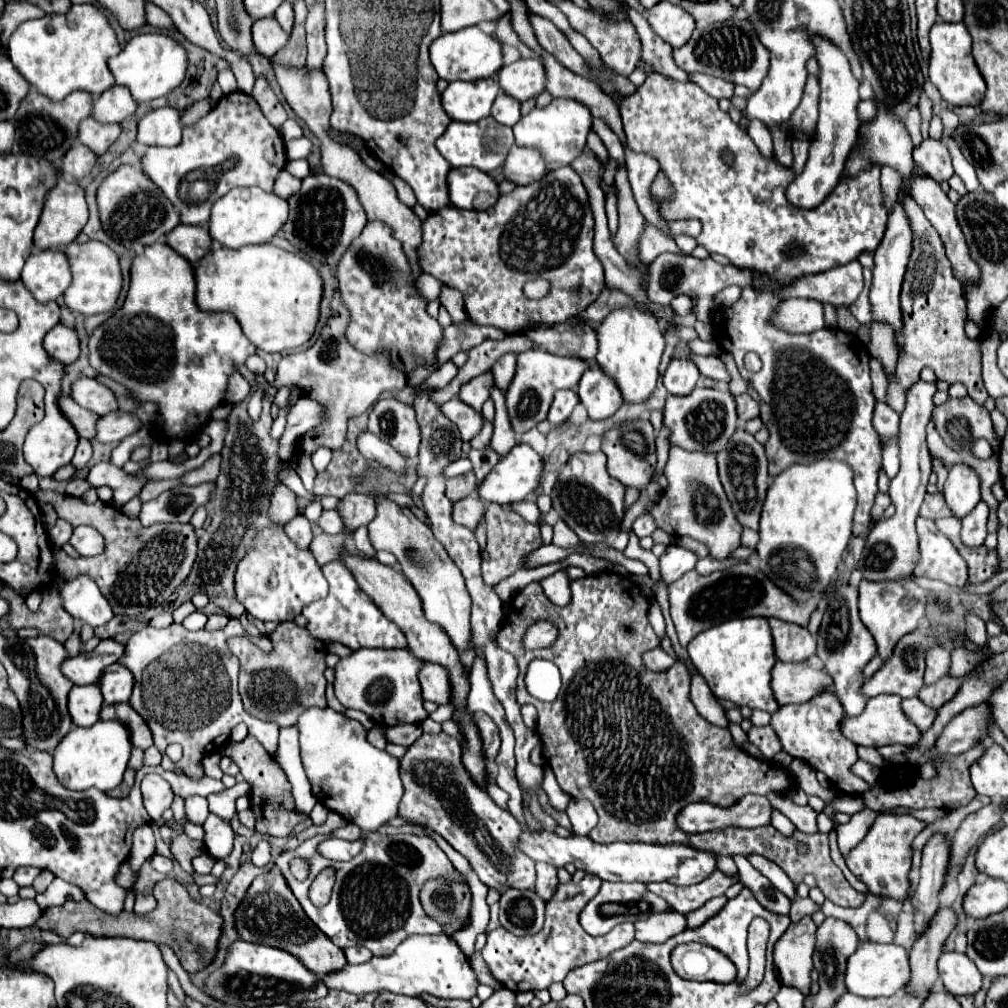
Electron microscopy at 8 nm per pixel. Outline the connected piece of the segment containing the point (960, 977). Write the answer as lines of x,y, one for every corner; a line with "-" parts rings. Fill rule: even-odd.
945,951
939,957
939,977
943,987
957,995
973,995
981,989
981,973
977,971
975,963
957,951

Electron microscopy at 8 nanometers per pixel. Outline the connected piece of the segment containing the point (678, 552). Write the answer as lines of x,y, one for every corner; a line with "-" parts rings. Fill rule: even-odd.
669,545
667,551
659,557
659,563
661,563
661,579
665,583
673,583
695,567
697,557
695,557
695,553
683,549
679,545

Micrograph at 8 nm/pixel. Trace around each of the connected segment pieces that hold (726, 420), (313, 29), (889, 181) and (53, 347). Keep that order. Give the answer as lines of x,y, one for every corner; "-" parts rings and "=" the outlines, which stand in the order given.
695,389
691,395
685,397
667,397
663,409
663,425
669,427
669,445
683,447
685,451
699,451
699,453
719,453
727,447
733,433
737,431
737,413
735,413
735,399
729,391
721,389
=
315,3
305,21
307,31
307,69
321,69
325,59
325,25
323,25
323,5
=
891,167
881,169
881,187
883,187
881,195
883,195
883,199
885,199
885,203
883,203
883,205
885,205
887,213
891,213
893,205
895,205
893,201
897,201
897,189
901,189
897,171
893,171
=
57,325
53,327
45,339
43,339
43,349
47,351
49,357
63,365
71,365
79,357
79,339
73,327

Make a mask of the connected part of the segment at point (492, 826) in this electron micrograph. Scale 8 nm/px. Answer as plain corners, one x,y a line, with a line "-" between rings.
423,733
401,759
401,779
405,795
401,799
399,817
419,821
437,831
449,845
469,859
471,867
487,887
503,891
509,887
531,889
535,885
535,863
517,851
521,825
463,769
461,745
457,739
447,733

